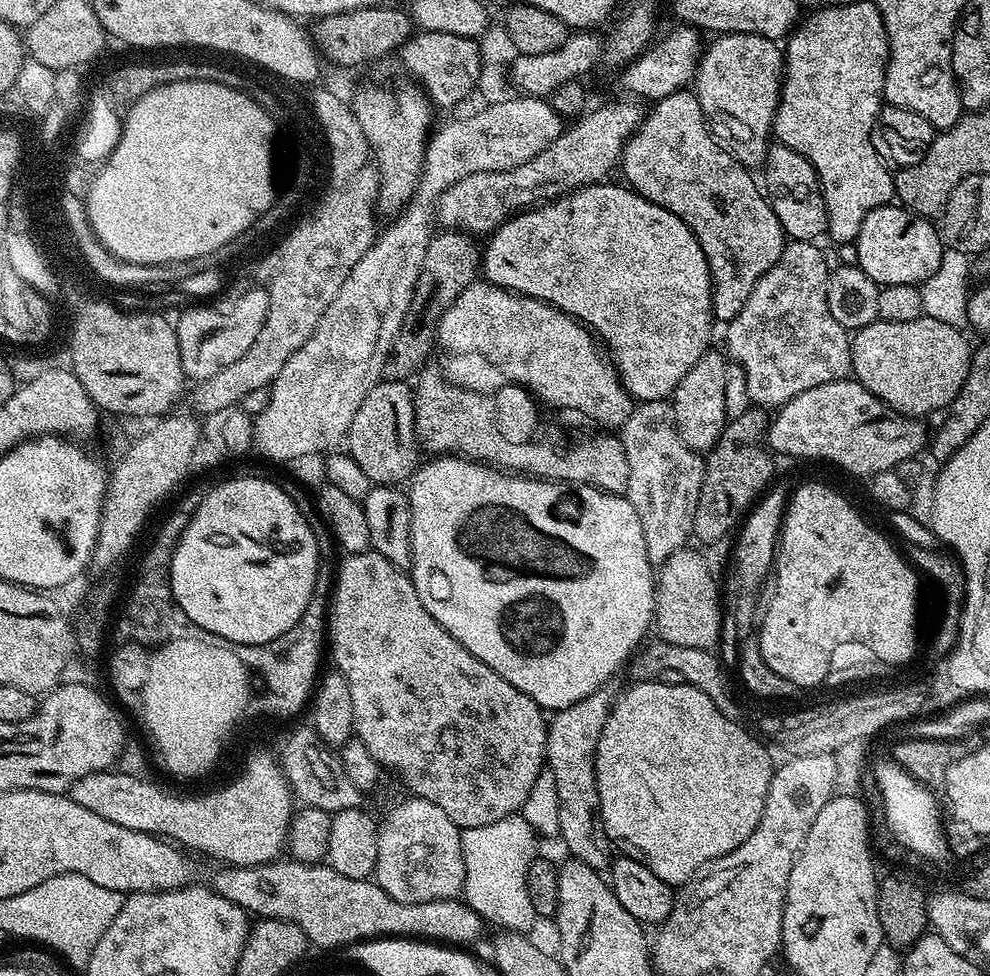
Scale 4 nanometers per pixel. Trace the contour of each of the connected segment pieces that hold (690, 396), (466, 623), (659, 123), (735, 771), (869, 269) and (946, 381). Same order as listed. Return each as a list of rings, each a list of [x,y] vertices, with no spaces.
[[[704,352],[702,358],[698,358],[698,362],[690,366],[686,378],[678,382],[670,397],[672,422],[676,426],[676,433],[680,435],[682,442],[686,442],[686,446],[701,454],[707,453],[716,445],[726,423],[725,385],[730,364],[725,353],[720,352]]]
[[[440,454],[429,464],[421,463],[412,473],[406,488],[410,510],[410,546],[412,563],[410,575],[414,590],[429,614],[474,658],[486,662],[510,686],[522,690],[541,709],[559,710],[586,698],[590,693],[605,687],[616,671],[625,667],[626,661],[641,647],[643,638],[654,624],[654,566],[646,554],[646,538],[642,538],[642,522],[628,501],[627,495],[601,492],[590,484],[579,486],[558,480],[541,480],[527,474],[509,474],[499,468],[475,460]]]
[[[695,91],[671,92],[666,98],[655,101],[649,108],[652,109],[649,112],[647,109],[640,125],[624,143],[619,171],[624,171],[624,176],[628,179],[625,180],[627,187],[633,192],[662,206],[662,210],[670,210],[670,214],[686,222],[694,238],[698,238],[698,246],[702,246],[702,254],[712,275],[713,317],[721,322],[733,320],[738,310],[746,306],[746,298],[750,298],[762,274],[766,274],[766,270],[770,270],[770,266],[778,262],[786,243],[784,231],[757,177],[755,180],[748,173],[749,169],[741,164],[721,141],[720,145],[715,140],[717,137],[704,119],[704,111]]]
[[[649,682],[647,684],[633,683],[632,688],[625,690],[621,696],[615,697],[612,711],[606,718],[606,726],[602,726],[602,738],[598,738],[596,747],[596,781],[598,782],[598,798],[600,799],[600,821],[612,842],[613,849],[621,856],[634,858],[634,862],[642,862],[646,870],[658,874],[662,882],[673,886],[683,886],[697,875],[713,860],[733,852],[758,826],[762,818],[762,810],[766,806],[766,794],[770,790],[770,778],[774,771],[774,763],[768,757],[768,752],[743,728],[743,723],[731,720],[718,709],[714,702],[698,690],[694,685],[685,682]]]
[[[896,202],[883,204],[880,208],[870,210],[870,214],[866,214],[862,222],[862,230],[856,235],[854,243],[858,246],[858,266],[875,284],[881,286],[896,283],[920,286],[938,269],[945,250],[937,225],[929,217],[919,216]]]
[[[921,315],[912,322],[878,318],[873,324],[855,329],[851,337],[851,375],[898,414],[928,418],[931,412],[947,409],[962,390],[962,382],[966,382],[972,348],[963,335],[961,329],[930,316]]]

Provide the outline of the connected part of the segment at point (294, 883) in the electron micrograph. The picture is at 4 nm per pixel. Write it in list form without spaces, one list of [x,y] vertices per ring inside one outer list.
[[[277,858],[268,864],[255,864],[245,868],[220,866],[217,869],[210,880],[210,887],[218,895],[234,902],[253,917],[285,920],[298,926],[309,945],[315,947],[317,944],[320,948],[339,950],[349,944],[358,944],[377,938],[423,938],[428,942],[447,942],[452,946],[468,946],[464,944],[480,936],[480,927],[482,927],[480,915],[459,899],[403,904],[390,898],[390,894],[386,894],[386,890],[379,888],[371,879],[346,878],[346,874],[338,874],[324,862],[305,864],[303,860]]]

